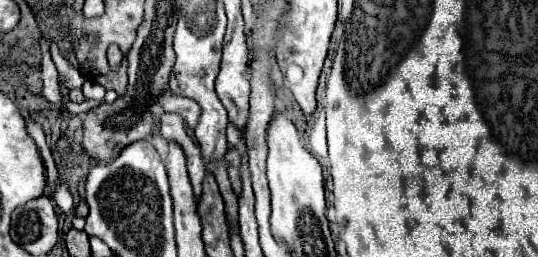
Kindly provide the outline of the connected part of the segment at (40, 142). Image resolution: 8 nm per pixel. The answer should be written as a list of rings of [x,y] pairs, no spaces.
[[[26,119],[26,129],[28,129],[28,135],[34,139],[34,143],[38,145],[40,155],[42,155],[42,159],[44,159],[44,163],[46,163],[46,169],[48,169],[48,181],[54,181],[58,169],[56,169],[56,165],[54,165],[52,151],[50,151],[48,143],[46,143],[46,137],[44,137],[44,131],[42,131],[42,125],[36,123],[34,119]]]

